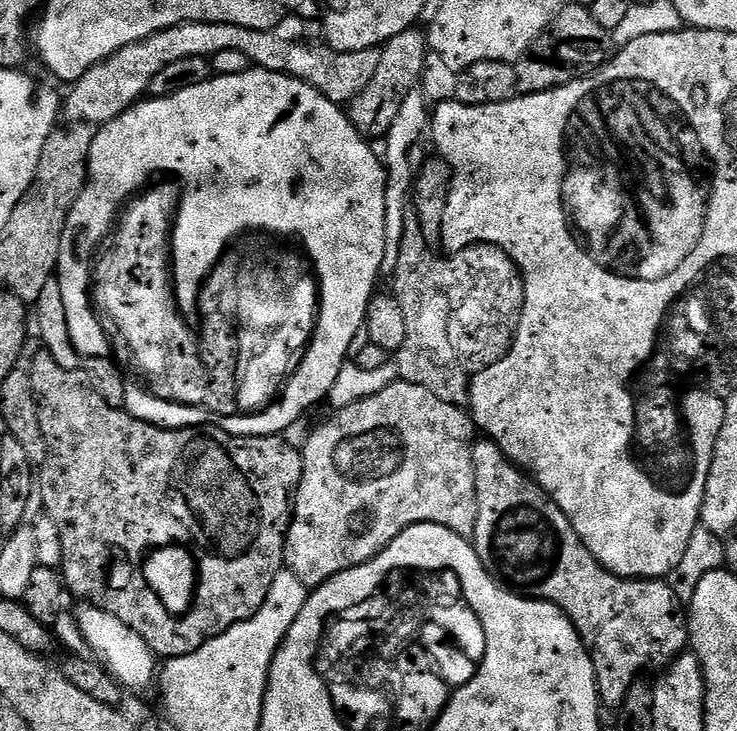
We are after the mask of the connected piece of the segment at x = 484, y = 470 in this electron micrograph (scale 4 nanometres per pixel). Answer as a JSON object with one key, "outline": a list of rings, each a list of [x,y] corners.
{"outline":[[[477,439],[472,445],[472,461],[478,502],[474,547],[480,561],[493,573],[501,572],[513,589],[529,597],[546,600],[568,615],[568,621],[576,628],[592,659],[601,705],[605,709],[619,709],[630,686],[643,677],[640,676],[643,672],[651,668],[667,669],[669,663],[689,647],[685,605],[680,603],[674,590],[663,579],[637,580],[615,576],[603,568],[598,558],[590,554],[582,538],[578,538],[570,518],[566,518],[566,514],[540,489],[540,485],[517,468],[493,440]]]}

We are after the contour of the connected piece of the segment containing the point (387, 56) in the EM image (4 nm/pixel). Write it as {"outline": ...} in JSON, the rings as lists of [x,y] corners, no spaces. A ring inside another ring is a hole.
{"outline":[[[416,26],[408,28],[383,45],[374,78],[370,78],[367,86],[347,105],[348,119],[360,131],[361,136],[387,137],[390,126],[394,126],[394,118],[398,118],[398,110],[402,110],[402,102],[406,102],[406,94],[417,91],[430,51],[427,35],[418,29]]]}

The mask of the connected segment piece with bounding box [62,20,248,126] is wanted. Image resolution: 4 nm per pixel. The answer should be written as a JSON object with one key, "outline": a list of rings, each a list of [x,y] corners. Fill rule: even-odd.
{"outline":[[[194,20],[186,24],[176,24],[165,32],[155,32],[144,40],[134,42],[112,56],[107,56],[100,64],[93,66],[86,75],[71,85],[72,93],[66,96],[62,112],[72,122],[87,122],[93,126],[109,124],[122,115],[147,93],[150,82],[158,70],[166,70],[170,62],[195,56],[213,57],[232,44],[242,46],[248,38],[240,34],[242,27],[236,24],[211,24],[205,20]]]}

